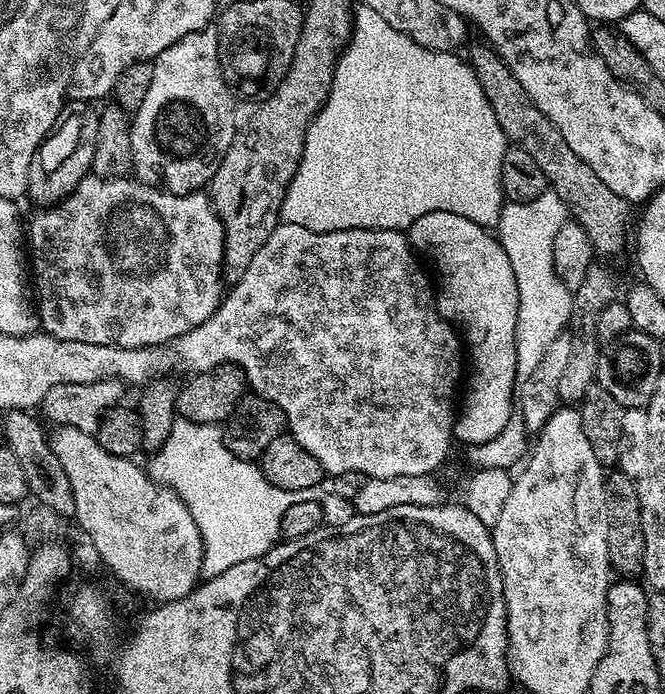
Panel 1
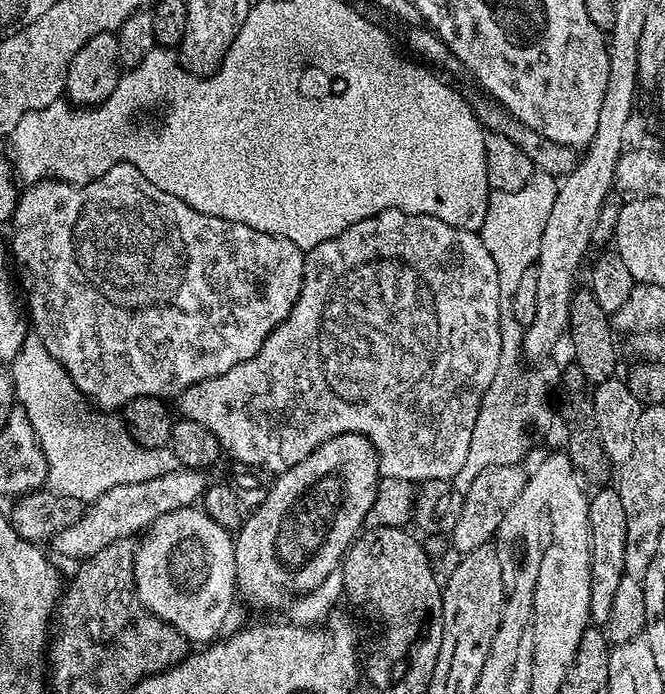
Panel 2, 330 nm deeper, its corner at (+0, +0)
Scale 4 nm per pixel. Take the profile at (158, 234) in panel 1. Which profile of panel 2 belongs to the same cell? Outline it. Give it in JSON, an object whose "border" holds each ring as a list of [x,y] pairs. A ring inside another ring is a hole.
{"border":[[[115,164],[114,166],[110,166],[110,170],[106,170],[106,174],[102,174],[97,180],[92,180],[88,184],[75,185],[63,180],[49,178],[35,181],[27,188],[29,189],[26,192],[21,191],[19,193],[16,209],[12,212],[10,227],[12,227],[12,256],[16,259],[17,270],[20,271],[20,284],[24,287],[25,298],[28,299],[28,312],[32,315],[32,324],[36,327],[36,332],[34,332],[35,339],[39,340],[40,345],[64,367],[66,374],[72,379],[76,389],[91,401],[93,405],[99,406],[101,409],[120,410],[123,409],[126,402],[130,402],[134,398],[142,398],[143,396],[158,396],[161,398],[172,396],[172,398],[176,398],[179,397],[180,393],[185,392],[186,389],[198,382],[226,374],[226,370],[234,370],[234,366],[238,366],[242,362],[254,358],[254,354],[258,354],[258,350],[262,350],[266,338],[270,338],[273,330],[281,322],[288,319],[294,302],[298,302],[298,294],[302,290],[302,278],[304,277],[305,253],[298,246],[294,246],[294,242],[290,242],[281,236],[271,236],[262,230],[254,230],[242,222],[230,222],[226,218],[202,214],[198,210],[194,210],[194,206],[186,206],[186,202],[182,202],[182,198],[174,198],[174,194],[166,194],[166,190],[158,190],[158,186],[151,184],[144,177],[144,172],[135,168],[133,164]]]}

